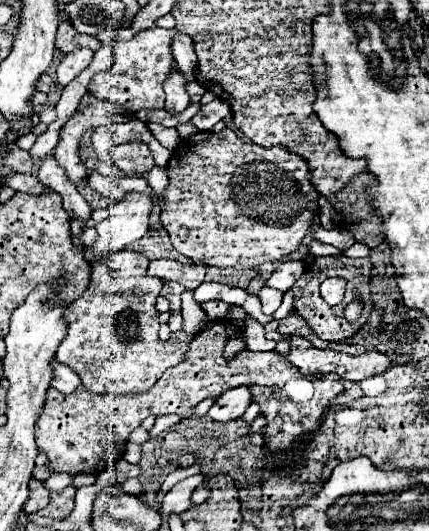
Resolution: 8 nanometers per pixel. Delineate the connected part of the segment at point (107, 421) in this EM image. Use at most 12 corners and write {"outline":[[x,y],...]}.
{"outline":[[230,320],[142,394],[54,388],[36,422],[54,472],[94,474],[150,414],[248,386],[286,468],[344,392],[282,354],[224,348]]}

